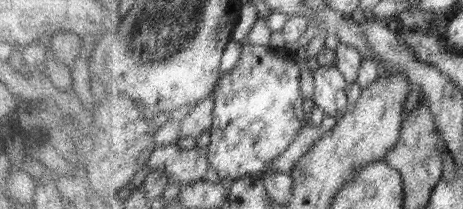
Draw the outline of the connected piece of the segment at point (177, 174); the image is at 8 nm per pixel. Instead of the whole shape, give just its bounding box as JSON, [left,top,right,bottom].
[146,145,209,186]

